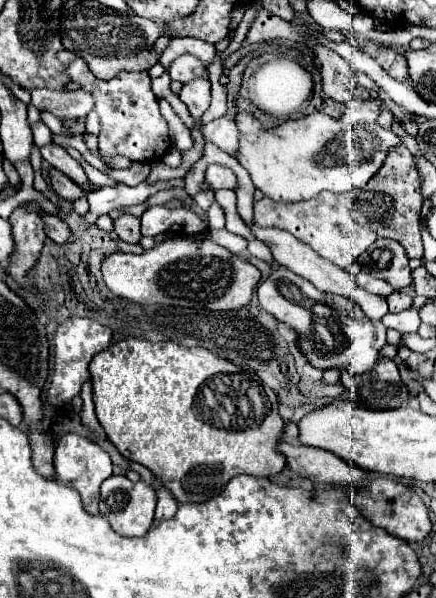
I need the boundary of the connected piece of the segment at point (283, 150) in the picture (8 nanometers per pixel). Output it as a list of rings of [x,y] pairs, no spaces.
[[[238,112],[234,118],[240,132],[240,148],[236,160],[248,170],[254,186],[270,200],[300,202],[318,196],[322,190],[350,192],[362,188],[384,164],[388,150],[400,144],[400,136],[376,124],[346,126],[326,114],[308,114],[296,120],[286,120],[280,126],[266,130],[248,112]]]

